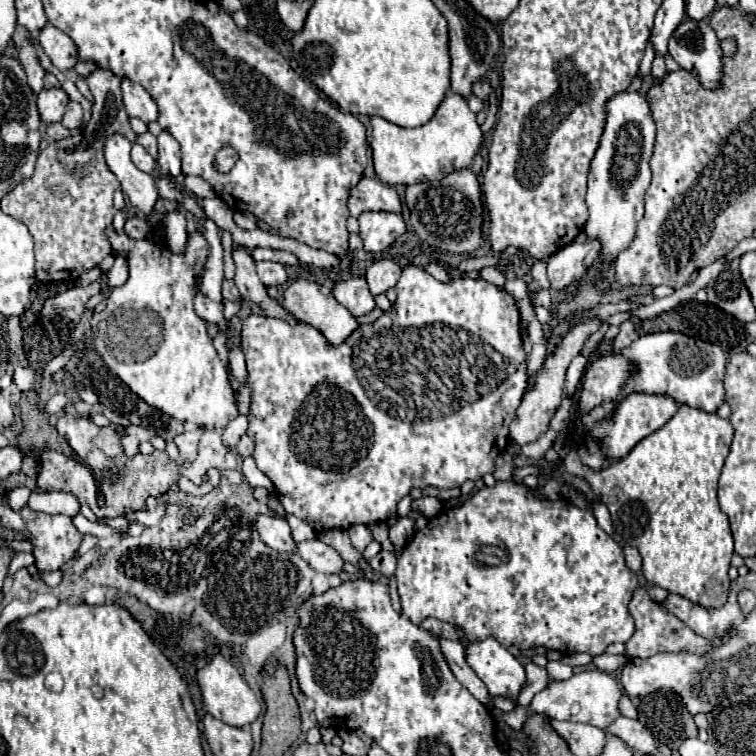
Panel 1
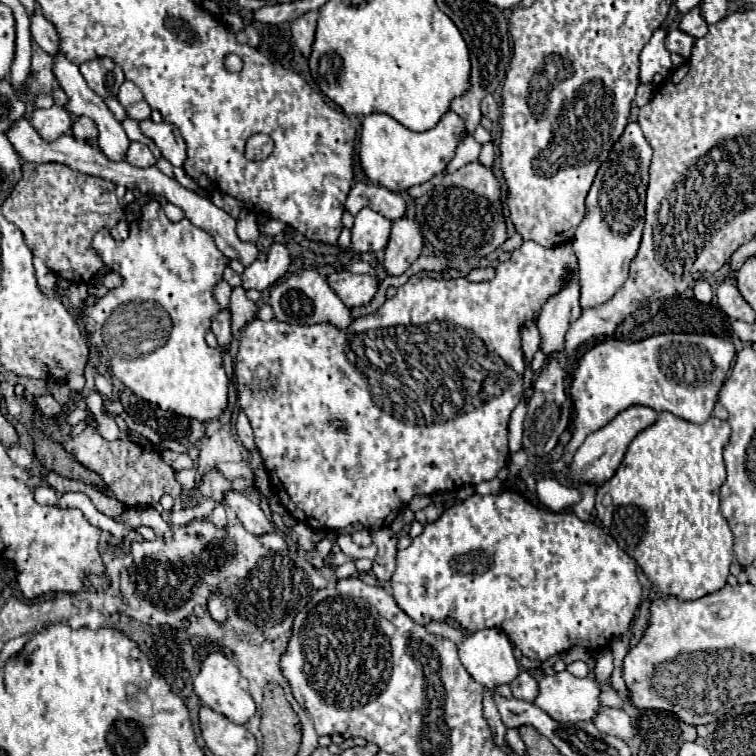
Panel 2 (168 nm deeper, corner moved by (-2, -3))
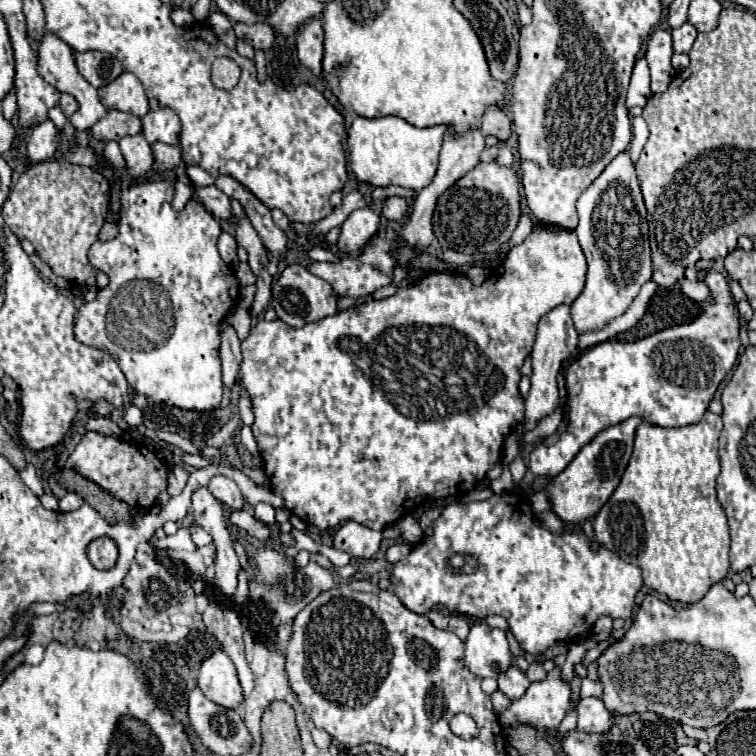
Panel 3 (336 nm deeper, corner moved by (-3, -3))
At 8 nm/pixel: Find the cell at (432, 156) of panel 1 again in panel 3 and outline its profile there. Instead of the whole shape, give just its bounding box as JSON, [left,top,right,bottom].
[348,116,446,192]

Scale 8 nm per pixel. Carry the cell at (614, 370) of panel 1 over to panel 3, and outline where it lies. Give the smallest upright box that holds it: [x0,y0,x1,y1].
[528,270,740,476]

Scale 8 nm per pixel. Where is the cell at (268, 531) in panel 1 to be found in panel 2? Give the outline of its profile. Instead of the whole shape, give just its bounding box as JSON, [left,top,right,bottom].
[225,492,275,536]

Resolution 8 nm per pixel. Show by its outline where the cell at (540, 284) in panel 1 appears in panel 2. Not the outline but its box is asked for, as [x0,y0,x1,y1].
[521,318,541,360]

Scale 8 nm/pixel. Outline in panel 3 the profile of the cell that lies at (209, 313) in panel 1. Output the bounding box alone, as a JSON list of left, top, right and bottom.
[220,326,242,390]

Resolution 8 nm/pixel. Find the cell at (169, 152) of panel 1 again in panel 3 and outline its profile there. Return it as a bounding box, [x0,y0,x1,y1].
[142,108,180,144]

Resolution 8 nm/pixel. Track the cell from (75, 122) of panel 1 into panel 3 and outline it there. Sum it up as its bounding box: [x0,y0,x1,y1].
[90,110,142,140]

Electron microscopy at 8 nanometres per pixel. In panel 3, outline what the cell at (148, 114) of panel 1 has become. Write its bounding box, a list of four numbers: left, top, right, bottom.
[98,73,148,116]

